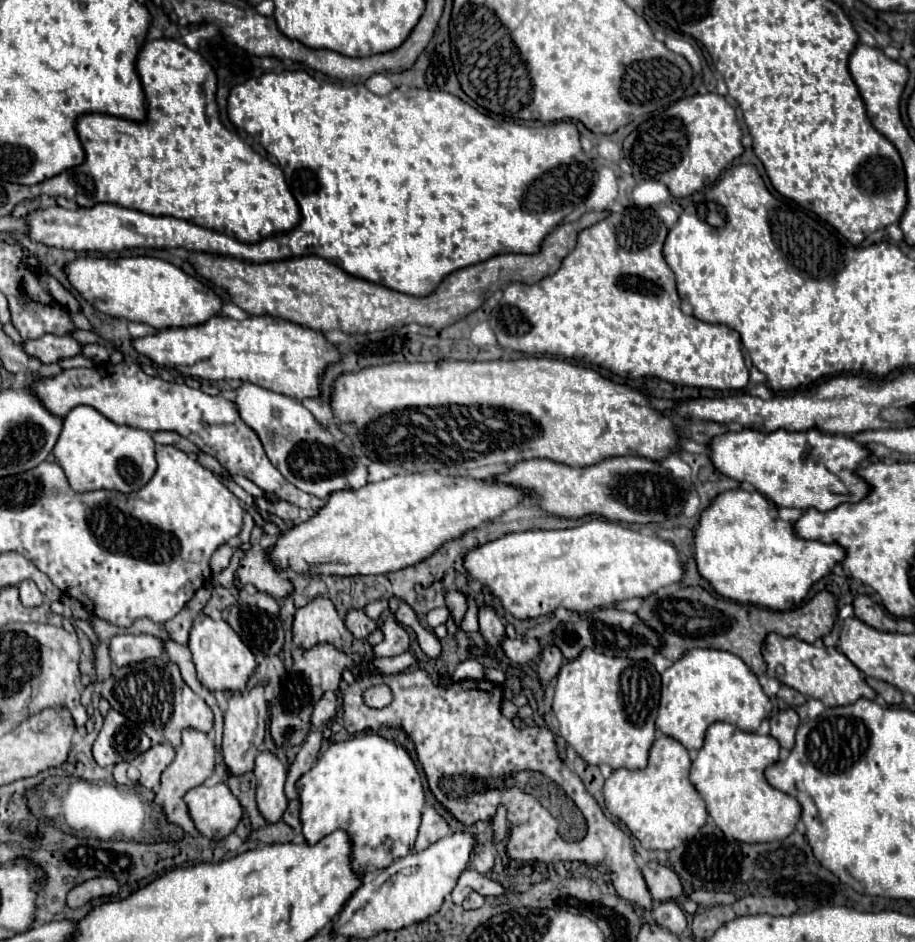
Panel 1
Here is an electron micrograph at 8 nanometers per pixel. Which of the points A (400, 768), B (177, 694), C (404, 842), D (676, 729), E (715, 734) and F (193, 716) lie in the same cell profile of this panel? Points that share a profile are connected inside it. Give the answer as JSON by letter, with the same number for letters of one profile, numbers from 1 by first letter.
{"A":1,"B":2,"C":1,"D":3,"E":4,"F":2}

